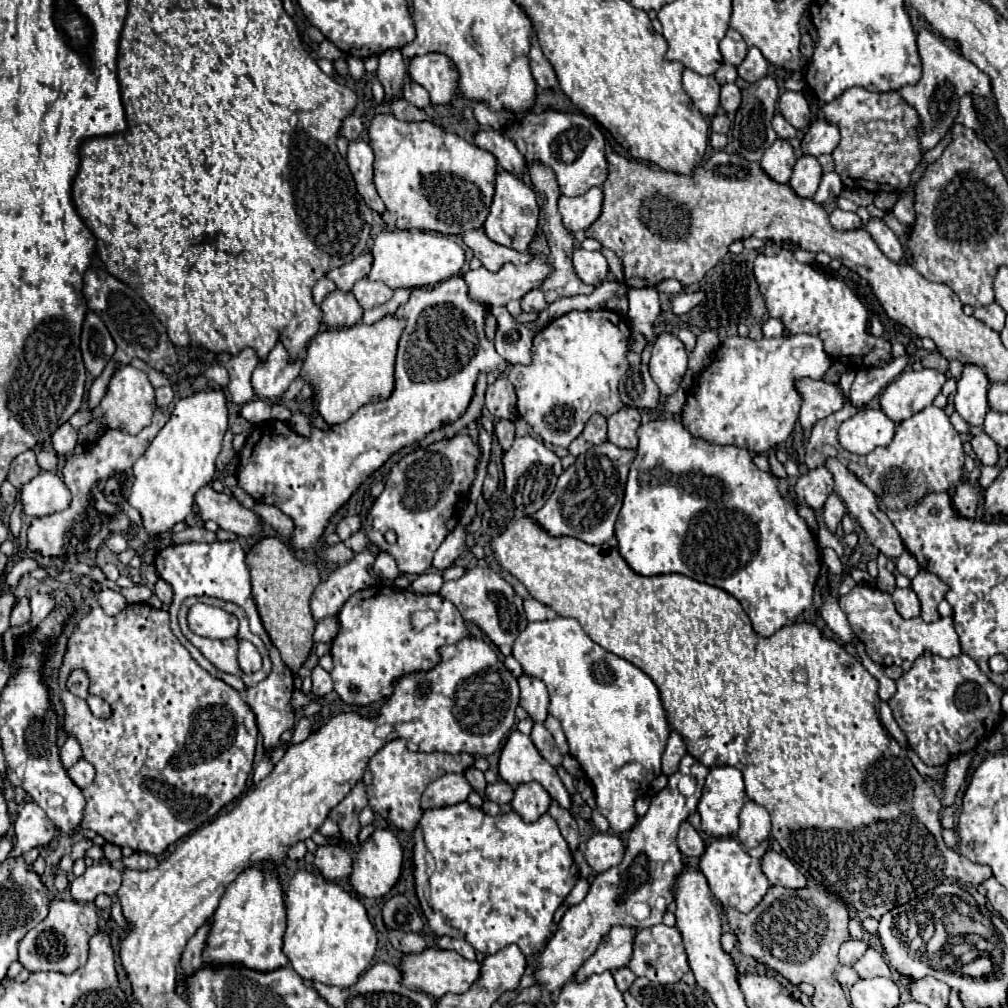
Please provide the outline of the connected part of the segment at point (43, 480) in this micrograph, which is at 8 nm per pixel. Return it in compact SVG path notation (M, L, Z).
M40 472L20 488L20 502L26 516L50 516L70 506L70 490L54 472Z

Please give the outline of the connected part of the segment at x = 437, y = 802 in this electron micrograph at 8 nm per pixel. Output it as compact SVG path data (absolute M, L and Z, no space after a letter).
M444 774L436 782L432 782L422 794L422 810L454 806L468 798L472 792L464 774Z

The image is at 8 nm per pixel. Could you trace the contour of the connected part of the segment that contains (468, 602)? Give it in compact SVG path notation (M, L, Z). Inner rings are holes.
M482 566L470 568L462 578L444 582L440 588L440 596L450 600L460 610L464 620L470 620L478 628L482 628L482 632L498 646L498 650L504 656L512 654L512 644L526 626L524 606L522 606L524 600L512 590L512 586L498 572Z

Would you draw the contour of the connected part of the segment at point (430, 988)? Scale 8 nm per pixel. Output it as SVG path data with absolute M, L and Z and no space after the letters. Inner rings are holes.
M424 948L418 954L404 954L400 960L400 984L404 984L410 990L418 990L436 998L442 998L448 992L462 994L474 980L478 980L478 962L470 962L464 956L460 956L454 950L440 950L440 948Z

